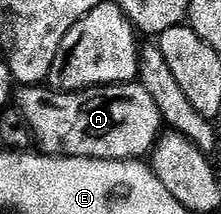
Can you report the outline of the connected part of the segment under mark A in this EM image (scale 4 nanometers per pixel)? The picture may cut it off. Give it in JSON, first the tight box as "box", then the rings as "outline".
{"box":[16,81,164,162],"outline":[[[137,81],[120,86],[94,86],[91,90],[80,90],[72,94],[51,90],[42,84],[22,86],[19,91],[16,94],[16,109],[24,116],[24,120],[28,120],[33,145],[41,153],[50,154],[53,158],[99,158],[137,162],[153,151],[154,145],[164,133],[160,108],[156,108],[151,94],[144,92]]]}

